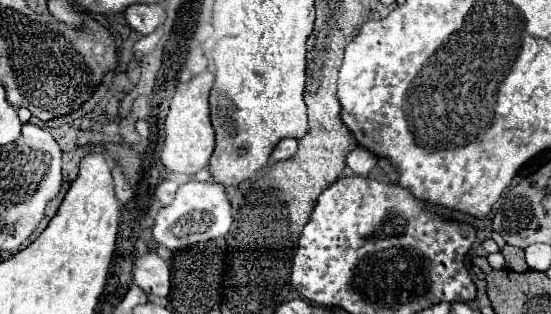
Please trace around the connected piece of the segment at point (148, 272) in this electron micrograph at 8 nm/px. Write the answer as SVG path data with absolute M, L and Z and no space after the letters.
M156 252L144 254L134 264L134 284L148 296L166 298L170 292L170 266Z

